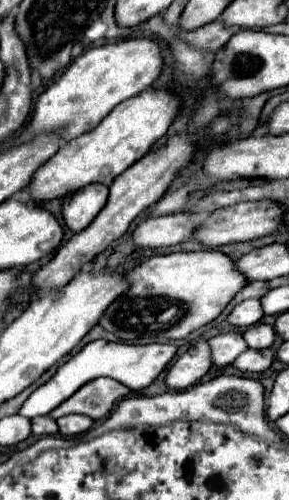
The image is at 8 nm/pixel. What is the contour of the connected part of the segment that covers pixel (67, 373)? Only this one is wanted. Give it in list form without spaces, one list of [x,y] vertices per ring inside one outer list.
[[[97,339],[87,343],[77,355],[73,355],[65,365],[57,369],[57,373],[39,389],[31,393],[31,397],[23,403],[19,409],[19,415],[33,419],[39,415],[49,415],[55,407],[59,407],[63,401],[67,401],[81,385],[95,377],[111,377],[123,385],[127,385],[133,391],[141,391],[149,387],[159,373],[169,365],[173,355],[177,353],[175,345],[163,345],[163,343],[151,343],[151,345],[125,345],[125,343],[111,343],[105,339]]]

